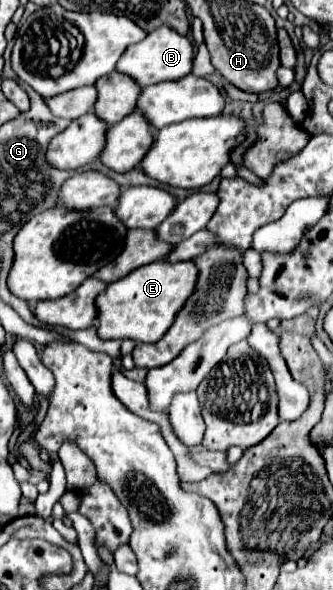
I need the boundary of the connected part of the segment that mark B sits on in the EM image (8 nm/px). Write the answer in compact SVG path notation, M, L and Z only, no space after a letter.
M162 25L162 27L154 29L152 33L148 33L148 37L142 39L140 43L130 45L130 49L126 49L126 53L122 53L122 57L116 65L116 71L126 73L128 77L134 77L134 81L144 89L154 83L176 81L176 79L186 77L192 69L192 55L194 55L192 43L186 37L178 35L174 29Z

